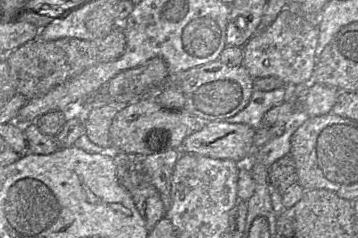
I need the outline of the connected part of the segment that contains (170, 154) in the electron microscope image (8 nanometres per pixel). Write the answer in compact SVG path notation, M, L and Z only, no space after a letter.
M178 149L149 153L140 158L140 166L148 181L158 190L165 211L171 203L171 180L174 167L181 155Z

